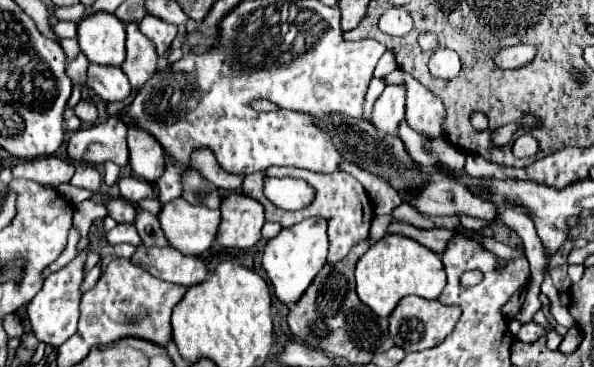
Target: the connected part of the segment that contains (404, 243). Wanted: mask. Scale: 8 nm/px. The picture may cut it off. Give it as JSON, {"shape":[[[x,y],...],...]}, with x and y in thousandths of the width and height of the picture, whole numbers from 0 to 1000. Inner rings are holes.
{"shape":[[[652,635],[628,662],[618,689],[601,711],[598,733],[604,815],[638,864],[655,864],[672,815],[685,804],[705,804],[712,815],[736,815],[749,782],[749,733],[742,700],[702,657]]]}

